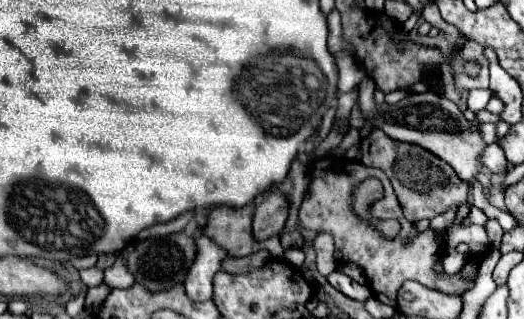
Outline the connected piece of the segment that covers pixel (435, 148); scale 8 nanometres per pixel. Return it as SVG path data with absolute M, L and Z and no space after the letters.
M365 77L359 83L359 105L363 111L363 117L367 121L371 121L377 129L385 131L391 139L397 141L407 141L407 143L417 143L423 149L429 149L431 153L435 153L437 157L445 159L455 173L463 179L463 181L473 181L475 175L481 171L483 163L481 163L481 153L485 151L485 141L483 135L479 133L479 121L467 121L461 113L461 109L445 99L439 97L437 93L419 93L415 97L407 97L395 105L383 103L383 105L375 105L373 101L373 91L375 91L375 83L371 77Z

